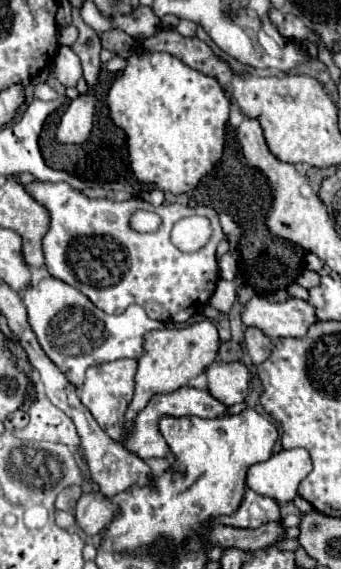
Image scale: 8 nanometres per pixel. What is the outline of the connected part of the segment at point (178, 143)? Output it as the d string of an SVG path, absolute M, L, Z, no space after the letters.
M133 54L127 60L127 68L123 70L121 78L117 78L111 86L107 104L113 122L127 134L129 164L139 182L155 184L159 190L171 192L175 196L183 192L193 192L199 186L201 178L211 172L223 156L225 124L229 116L229 100L223 88L215 78L189 68L171 54Z

